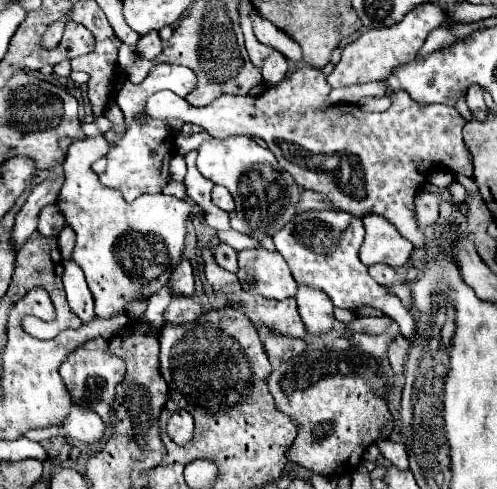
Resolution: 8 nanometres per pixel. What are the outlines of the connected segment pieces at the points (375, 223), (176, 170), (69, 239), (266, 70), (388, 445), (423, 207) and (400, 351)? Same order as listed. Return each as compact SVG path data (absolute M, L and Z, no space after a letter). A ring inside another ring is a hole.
M368 214L362 218L366 236L360 248L360 260L366 266L372 264L388 264L392 268L400 268L408 262L414 246L406 240L392 222L378 214Z
M174 154L174 158L170 160L170 176L178 182L184 180L184 176L186 176L186 162L180 154Z
M64 226L64 228L62 228L62 232L58 234L58 240L60 240L60 252L62 252L62 258L64 258L64 260L70 260L72 250L74 250L76 234L72 232L72 228L70 228L70 226Z
M272 50L266 60L264 60L264 66L262 66L262 78L264 78L264 84L266 86L272 86L272 84L278 84L288 72L288 60L278 52L278 50Z
M382 440L378 442L380 454L390 460L396 468L400 470L408 470L408 456L406 456L406 448L400 442L392 442L392 440Z
M420 192L414 200L416 206L416 222L420 228L426 228L438 220L438 198L430 192Z
M402 334L396 340L390 342L390 346L388 346L388 360L390 360L390 366L392 366L394 374L400 374L404 370L404 358L408 354L408 348L410 348L410 344L406 342L406 338Z

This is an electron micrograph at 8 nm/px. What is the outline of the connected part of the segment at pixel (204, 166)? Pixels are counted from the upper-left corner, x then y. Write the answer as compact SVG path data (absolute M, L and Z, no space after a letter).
M238 134L222 140L210 136L200 144L196 164L204 178L228 188L234 196L236 210L230 218L230 226L234 230L262 240L264 236L274 236L274 232L292 220L292 208L300 196L300 186L280 168L274 154L258 146L250 136Z

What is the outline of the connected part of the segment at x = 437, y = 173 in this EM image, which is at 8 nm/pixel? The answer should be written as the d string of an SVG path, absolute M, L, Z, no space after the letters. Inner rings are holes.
M434 170L434 172L430 172L428 174L428 182L432 182L432 184L436 184L436 186L450 186L452 182L454 182L454 176L446 170Z

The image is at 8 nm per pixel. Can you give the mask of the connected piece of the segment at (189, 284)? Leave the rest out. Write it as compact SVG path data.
M182 258L172 270L170 286L174 294L194 294L194 270L186 258Z

